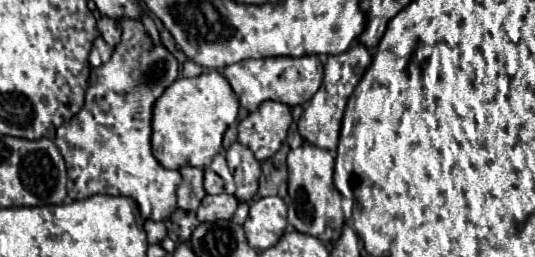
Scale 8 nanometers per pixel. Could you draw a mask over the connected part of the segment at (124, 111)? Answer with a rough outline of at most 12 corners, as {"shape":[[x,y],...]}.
{"shape":[[123,17],[85,105],[57,129],[67,193],[177,205],[151,119],[179,63]]}

